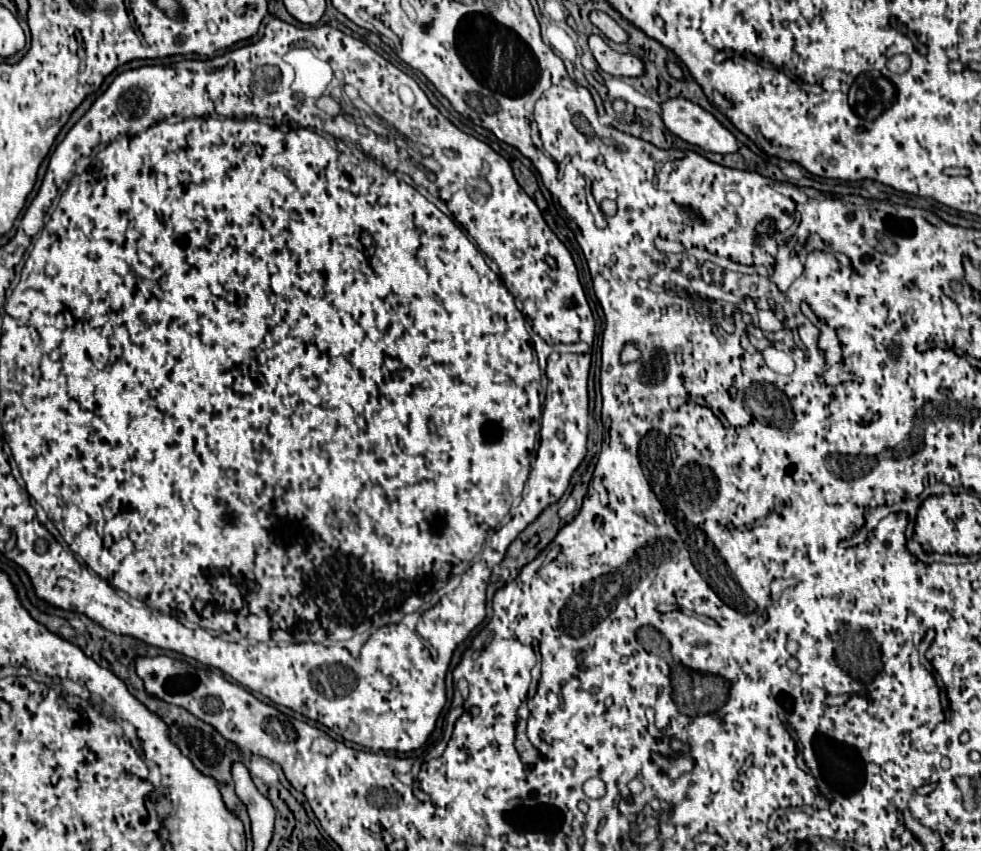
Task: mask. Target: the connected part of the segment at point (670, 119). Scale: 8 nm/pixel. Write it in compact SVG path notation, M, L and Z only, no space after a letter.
M685 98L665 100L661 104L661 118L671 134L707 152L731 154L737 150L735 136L713 114Z

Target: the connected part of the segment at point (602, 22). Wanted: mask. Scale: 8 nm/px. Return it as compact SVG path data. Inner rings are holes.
M593 10L593 12L589 14L589 20L591 20L593 26L597 26L609 40L613 40L613 42L625 42L625 40L627 40L625 30L623 30L613 18L609 18L605 12Z

